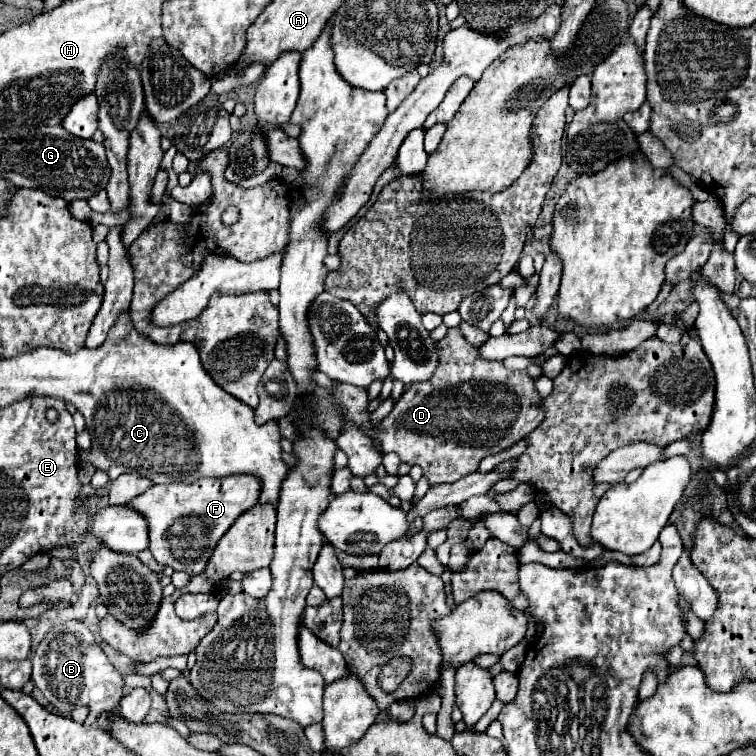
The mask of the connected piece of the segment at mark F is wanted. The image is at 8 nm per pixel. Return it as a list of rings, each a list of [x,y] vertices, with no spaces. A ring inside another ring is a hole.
[[[224,477],[224,481],[212,481],[204,479],[196,485],[152,485],[146,493],[140,497],[134,497],[126,507],[140,513],[148,523],[148,539],[150,539],[150,551],[154,559],[162,565],[170,565],[174,571],[184,571],[188,575],[198,575],[204,571],[204,565],[216,545],[216,541],[230,529],[230,525],[236,521],[240,513],[256,505],[256,497],[260,495],[260,483],[256,483],[254,477]],[[176,521],[186,521],[186,533],[170,533],[170,527]]]

